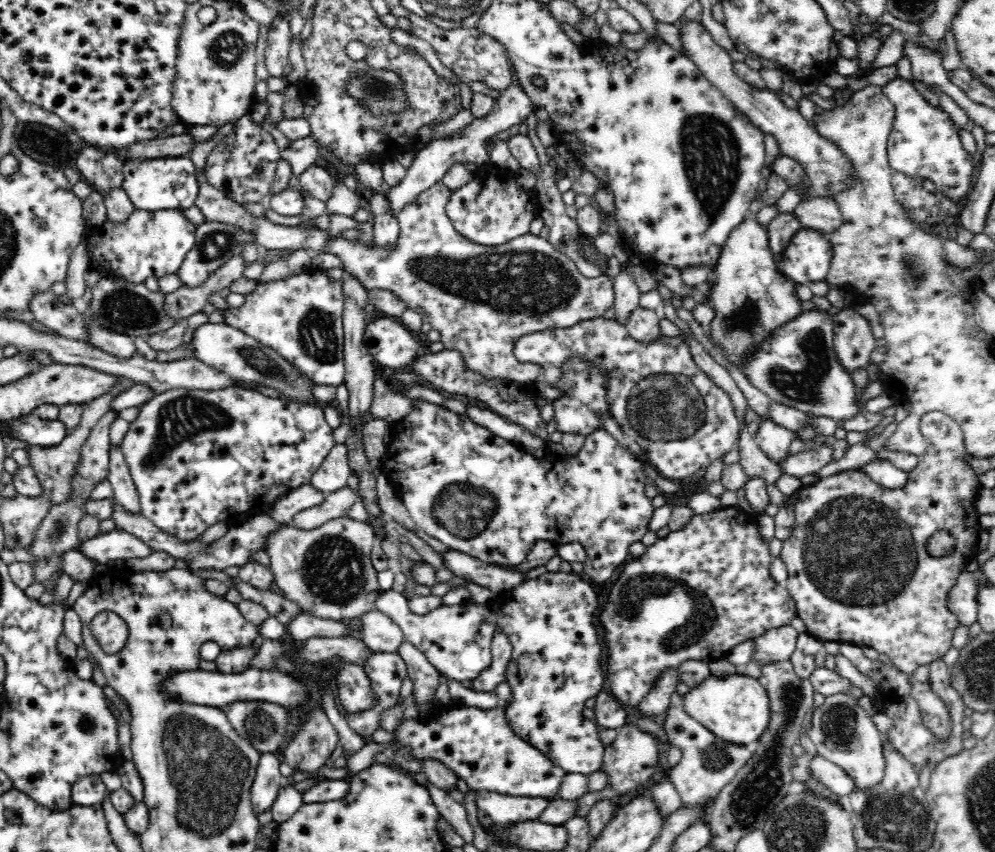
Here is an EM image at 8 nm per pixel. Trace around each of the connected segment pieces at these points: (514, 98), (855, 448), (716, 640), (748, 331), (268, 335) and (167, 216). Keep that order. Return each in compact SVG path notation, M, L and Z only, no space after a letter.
M512 61L509 70L511 71L510 86L500 91L492 110L486 116L474 118L470 124L459 131L430 141L422 150L415 152L412 164L407 168L402 182L387 187L387 196L396 215L402 210L404 204L410 204L410 201L414 200L424 188L430 188L435 182L444 181L443 174L454 163L474 163L480 167L490 162L490 155L486 153L485 148L482 148L484 141L490 136L508 130L514 124L520 125L527 122L528 116L533 112L534 104L529 94L521 87Z
M859 442L850 446L840 460L829 462L817 474L822 478L842 471L860 470L866 464L881 458L884 458L883 451L875 452L864 443Z
M738 506L725 507L716 512L708 514L694 515L690 522L682 529L670 531L668 536L659 539L656 544L648 546L646 552L639 557L633 558L628 562L618 578L613 582L607 596L606 601L599 607L600 610L596 614L595 622L598 628L602 628L602 639L604 639L604 648L606 648L606 680L610 690L610 694L618 699L618 702L626 708L637 708L642 699L655 688L657 680L668 669L677 670L679 666L686 660L702 660L702 662L712 662L726 656L730 649L734 648L750 638L758 638L766 632L776 627L782 627L790 624L790 620L797 616L796 605L794 599L790 597L788 589L782 588L781 585L770 577L768 566L772 562L768 543L761 540L758 535L758 527L756 527L756 516L748 513Z
M751 214L728 235L714 271L717 278L704 303L714 310L715 316L705 336L715 348L721 349L728 363L743 373L752 353L772 338L778 328L804 314L795 290L799 284L786 276L774 261L768 233Z
M311 268L300 274L292 274L280 280L258 282L253 292L245 296L245 302L240 308L220 310L223 314L222 324L228 324L247 336L258 340L258 343L272 348L286 360L295 364L305 372L316 385L338 386L345 379L345 364L343 361L344 326L344 282L328 277L328 272Z
M134 209L124 223L106 221L102 227L86 229L91 240L91 265L108 276L122 277L136 284L144 283L151 276L162 279L181 268L186 252L194 246L196 229L181 211Z

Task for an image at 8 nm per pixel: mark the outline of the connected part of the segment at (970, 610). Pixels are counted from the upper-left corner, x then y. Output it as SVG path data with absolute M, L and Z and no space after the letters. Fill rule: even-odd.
M966 570L962 571L956 580L956 584L950 588L946 598L946 606L954 613L962 624L970 626L978 620L976 608L976 578L974 574Z

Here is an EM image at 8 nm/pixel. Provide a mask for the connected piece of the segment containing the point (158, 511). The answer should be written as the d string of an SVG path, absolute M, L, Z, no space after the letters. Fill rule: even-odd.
M240 385L226 386L220 390L196 390L195 388L174 388L157 394L150 402L139 408L139 414L128 426L128 432L124 434L122 442L120 442L121 451L124 453L129 473L131 474L134 486L138 491L141 513L152 521L152 524L158 526L172 536L177 536L180 540L199 540L201 534L212 524L218 522L227 523L234 522L238 518L243 518L253 514L265 514L266 510L274 504L274 500L278 496L288 495L290 490L298 488L300 484L306 484L311 480L312 475L318 466L322 464L322 460L335 445L332 428L324 419L322 408L299 404L298 402L290 402L281 398L268 398L256 389L248 386Z

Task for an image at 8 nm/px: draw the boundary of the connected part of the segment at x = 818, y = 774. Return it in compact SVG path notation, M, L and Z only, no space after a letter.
M816 755L810 762L810 771L814 773L814 777L828 787L832 793L840 798L848 798L856 789L854 781L846 774L844 769L828 760Z

